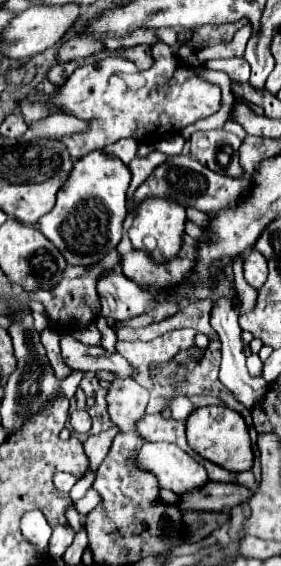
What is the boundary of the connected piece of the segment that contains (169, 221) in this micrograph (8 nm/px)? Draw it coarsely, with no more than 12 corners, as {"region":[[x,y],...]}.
{"region":[[145,199],[127,229],[155,263],[183,247],[185,207]]}

